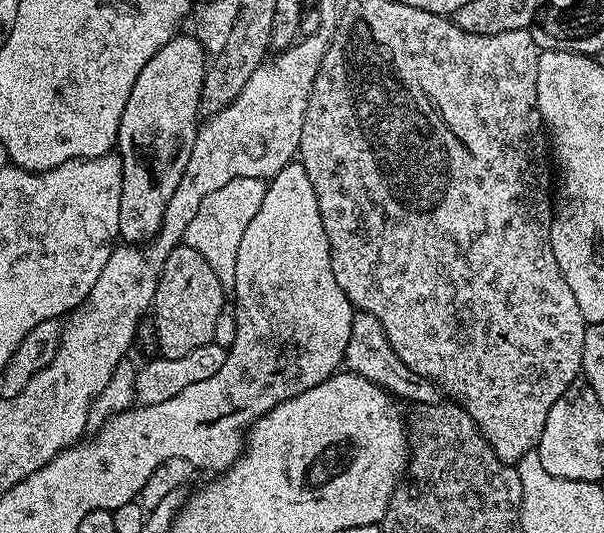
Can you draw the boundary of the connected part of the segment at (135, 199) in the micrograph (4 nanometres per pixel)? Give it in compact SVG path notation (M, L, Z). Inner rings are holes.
M179 33L169 39L140 69L124 117L120 117L116 154L122 161L119 236L127 244L141 245L153 239L164 221L164 209L184 177L192 145L198 136L202 82L208 66L208 51L193 34Z

